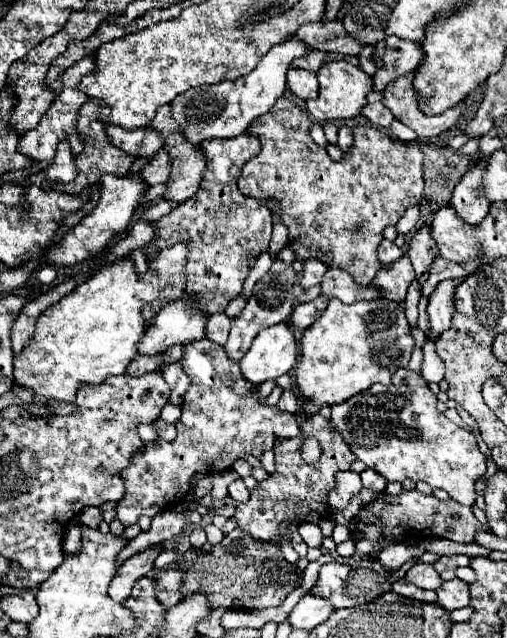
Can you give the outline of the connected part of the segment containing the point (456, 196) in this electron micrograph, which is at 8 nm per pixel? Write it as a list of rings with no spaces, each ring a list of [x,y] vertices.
[[[483,159],[483,163],[479,163],[479,167],[467,169],[467,173],[455,187],[453,197],[449,201],[455,207],[457,215],[471,225],[483,221],[489,211],[489,205],[491,205],[491,203],[487,203],[487,199],[483,199],[483,195],[479,195],[479,187],[483,187],[481,185],[483,165],[487,165],[487,159]]]

